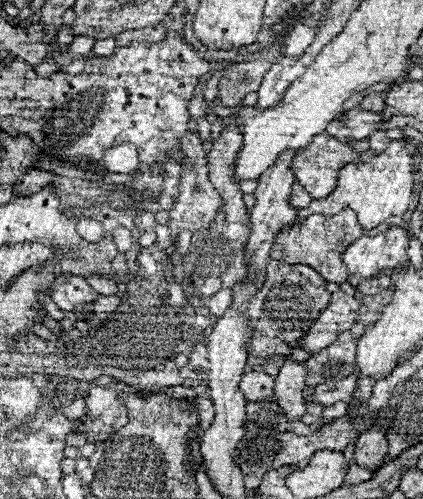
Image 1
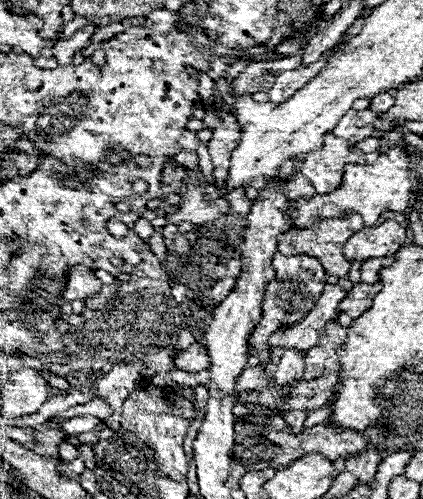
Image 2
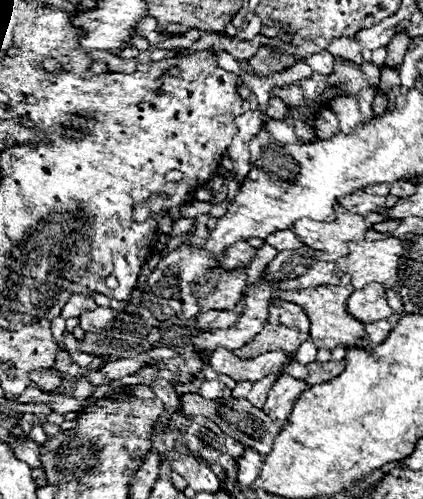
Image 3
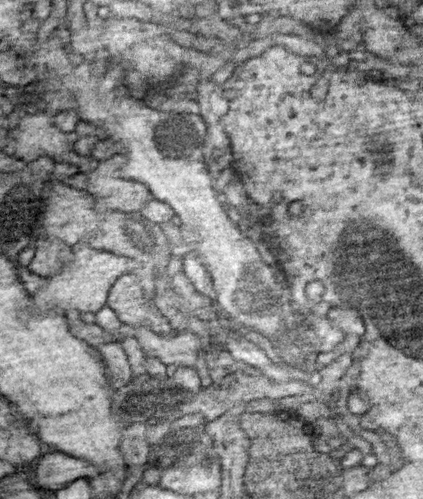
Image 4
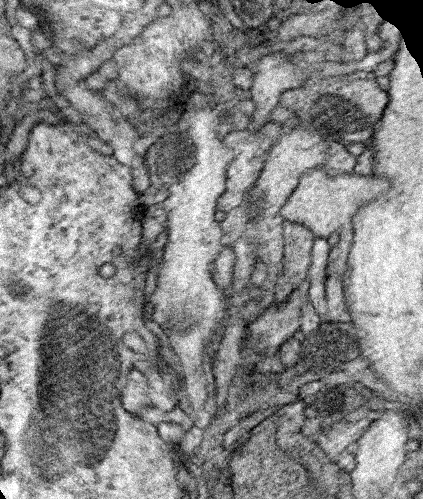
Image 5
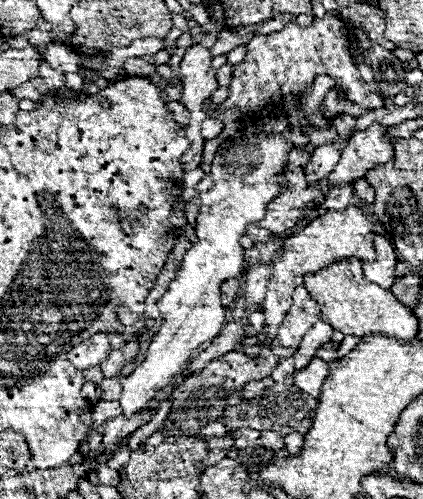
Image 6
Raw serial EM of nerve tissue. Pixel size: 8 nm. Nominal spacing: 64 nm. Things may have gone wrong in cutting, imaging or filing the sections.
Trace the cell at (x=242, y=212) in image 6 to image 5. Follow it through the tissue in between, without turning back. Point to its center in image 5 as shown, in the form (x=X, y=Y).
(x=188, y=155)

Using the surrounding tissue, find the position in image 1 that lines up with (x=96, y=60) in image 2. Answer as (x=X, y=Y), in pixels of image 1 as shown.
(x=99, y=69)

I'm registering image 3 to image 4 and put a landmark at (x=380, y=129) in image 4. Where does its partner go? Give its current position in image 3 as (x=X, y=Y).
(x=79, y=111)

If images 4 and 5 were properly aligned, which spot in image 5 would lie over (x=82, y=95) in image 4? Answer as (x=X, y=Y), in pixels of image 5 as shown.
(x=221, y=68)

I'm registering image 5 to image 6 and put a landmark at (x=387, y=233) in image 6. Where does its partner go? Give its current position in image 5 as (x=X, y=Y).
(x=327, y=136)

